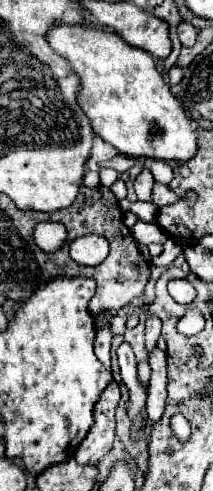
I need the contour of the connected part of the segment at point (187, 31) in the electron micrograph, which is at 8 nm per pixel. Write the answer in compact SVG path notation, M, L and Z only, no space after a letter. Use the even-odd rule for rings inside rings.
M181 23L177 27L177 33L179 33L179 39L183 43L183 47L193 47L195 41L197 41L197 29L189 23Z

